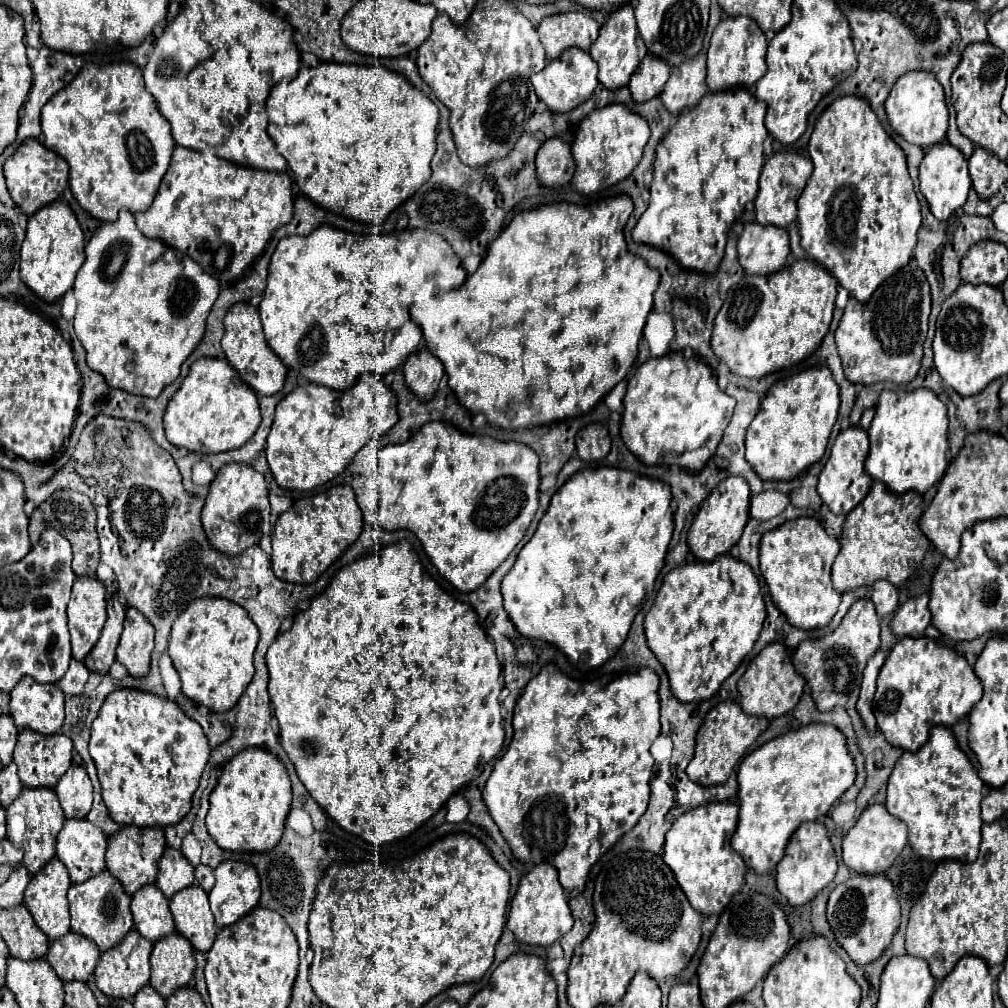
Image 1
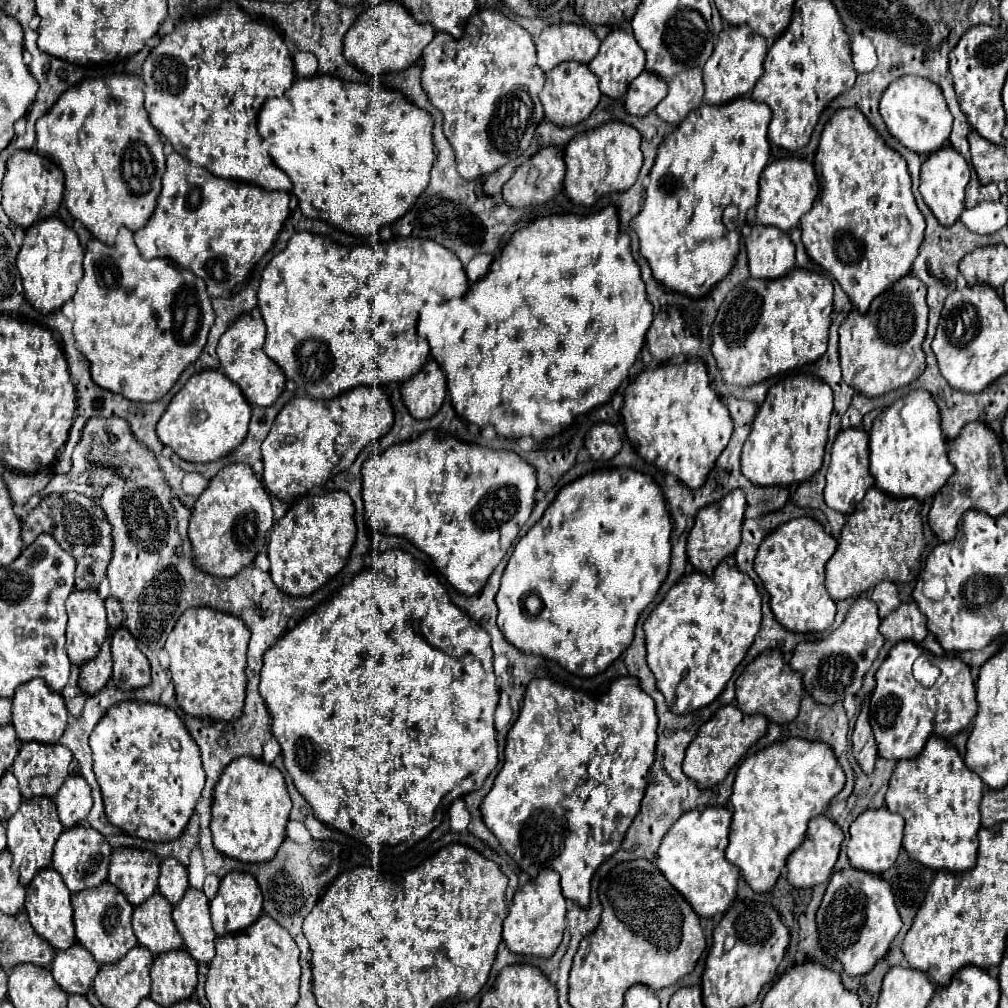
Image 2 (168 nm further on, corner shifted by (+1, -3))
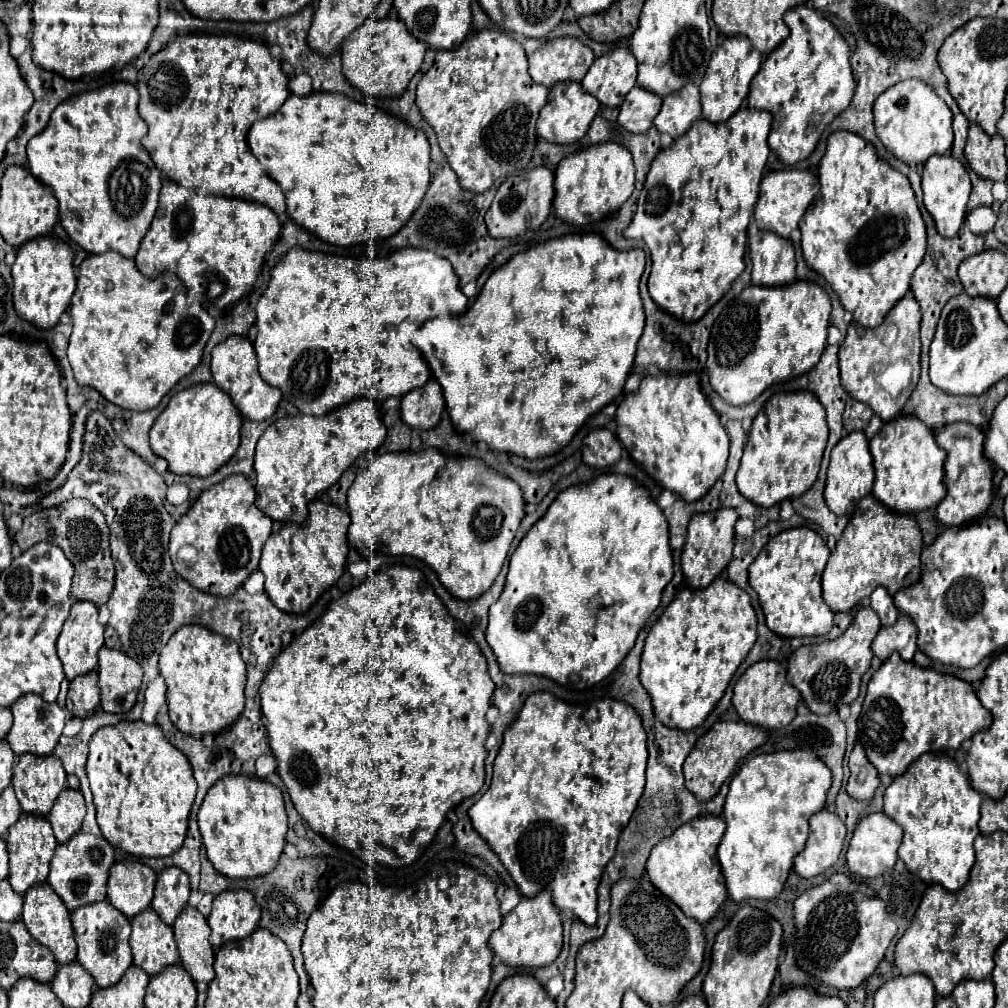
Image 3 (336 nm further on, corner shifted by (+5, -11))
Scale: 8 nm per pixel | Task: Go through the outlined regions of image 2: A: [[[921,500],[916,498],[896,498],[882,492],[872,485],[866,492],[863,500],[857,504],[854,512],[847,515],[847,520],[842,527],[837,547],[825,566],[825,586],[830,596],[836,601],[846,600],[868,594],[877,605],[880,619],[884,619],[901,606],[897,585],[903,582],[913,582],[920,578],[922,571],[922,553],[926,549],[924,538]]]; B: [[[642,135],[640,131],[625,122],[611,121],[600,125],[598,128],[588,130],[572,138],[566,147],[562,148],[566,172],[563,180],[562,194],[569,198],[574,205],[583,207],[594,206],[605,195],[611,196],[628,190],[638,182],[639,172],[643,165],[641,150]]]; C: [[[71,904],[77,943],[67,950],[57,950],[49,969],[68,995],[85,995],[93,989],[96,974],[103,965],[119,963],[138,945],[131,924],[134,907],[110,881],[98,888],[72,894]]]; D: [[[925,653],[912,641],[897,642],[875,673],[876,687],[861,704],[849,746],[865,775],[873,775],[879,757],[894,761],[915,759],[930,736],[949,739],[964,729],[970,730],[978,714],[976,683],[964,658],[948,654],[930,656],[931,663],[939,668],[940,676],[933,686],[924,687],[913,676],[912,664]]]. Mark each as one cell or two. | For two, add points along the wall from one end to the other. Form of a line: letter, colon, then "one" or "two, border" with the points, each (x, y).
A: two, border (897, 584), (893, 581), (882, 580), (867, 593)
B: one
C: two, border (77, 943), (91, 955), (100, 967)
D: two, border (868, 698), (868, 723), (878, 757)

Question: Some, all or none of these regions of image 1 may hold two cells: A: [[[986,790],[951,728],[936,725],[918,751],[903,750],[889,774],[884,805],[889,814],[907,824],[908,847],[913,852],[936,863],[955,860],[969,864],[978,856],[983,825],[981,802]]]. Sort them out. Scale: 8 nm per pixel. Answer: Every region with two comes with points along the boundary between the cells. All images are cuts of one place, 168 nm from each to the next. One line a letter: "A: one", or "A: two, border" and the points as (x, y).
A: one

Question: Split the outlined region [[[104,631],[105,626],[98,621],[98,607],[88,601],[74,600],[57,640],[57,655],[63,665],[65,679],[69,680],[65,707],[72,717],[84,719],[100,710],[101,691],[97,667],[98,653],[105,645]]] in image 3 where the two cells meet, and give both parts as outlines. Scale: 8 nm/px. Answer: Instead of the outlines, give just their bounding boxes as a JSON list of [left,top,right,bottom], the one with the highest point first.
[[57,600,105,681],[65,670,101,717]]

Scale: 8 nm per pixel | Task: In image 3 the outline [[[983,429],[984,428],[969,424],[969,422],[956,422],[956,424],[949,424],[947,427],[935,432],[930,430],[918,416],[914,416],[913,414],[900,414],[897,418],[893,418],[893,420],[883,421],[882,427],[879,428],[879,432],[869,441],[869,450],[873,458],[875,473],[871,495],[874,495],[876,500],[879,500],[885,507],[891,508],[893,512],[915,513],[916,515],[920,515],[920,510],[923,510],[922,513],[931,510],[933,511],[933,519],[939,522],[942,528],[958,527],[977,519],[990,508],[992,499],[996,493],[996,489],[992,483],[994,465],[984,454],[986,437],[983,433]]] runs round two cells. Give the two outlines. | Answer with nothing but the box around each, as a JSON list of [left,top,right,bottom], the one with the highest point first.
[[869,414,945,513],[933,422,996,528]]

